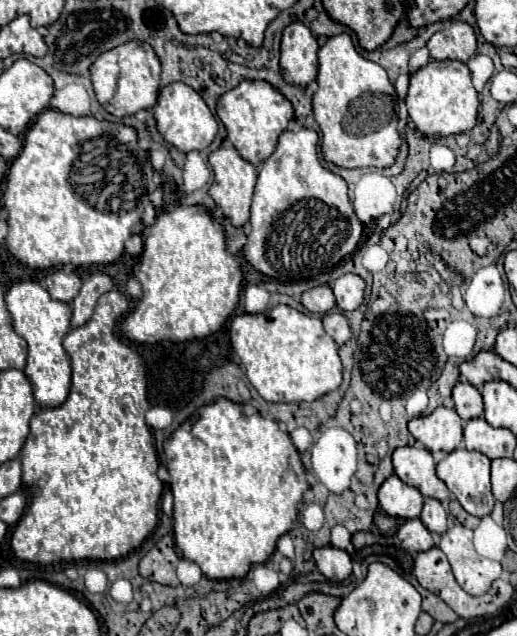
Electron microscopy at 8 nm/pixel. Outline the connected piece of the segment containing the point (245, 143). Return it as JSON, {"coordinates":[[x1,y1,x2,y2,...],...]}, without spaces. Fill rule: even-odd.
{"coordinates":[[244,80,240,86,228,90,218,102,218,118,224,122,228,140,236,146,240,156,252,164,264,162,276,148,278,136,294,118,294,106,280,90,264,80]]}

